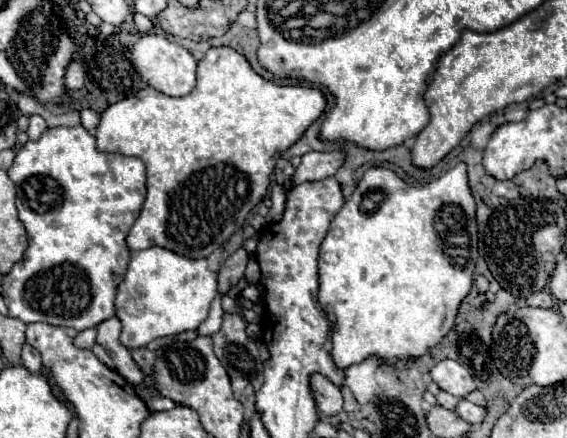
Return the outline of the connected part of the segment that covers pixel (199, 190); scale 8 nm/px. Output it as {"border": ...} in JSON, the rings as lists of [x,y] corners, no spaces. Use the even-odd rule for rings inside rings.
{"border":[[[211,47],[197,65],[197,87],[187,97],[175,99],[153,87],[145,87],[133,97],[107,107],[95,133],[99,151],[141,157],[147,167],[147,199],[141,217],[127,235],[129,249],[141,251],[151,245],[161,245],[193,259],[209,257],[239,229],[237,221],[241,215],[249,215],[263,199],[279,155],[303,137],[307,127],[321,117],[325,105],[327,99],[321,89],[309,85],[277,85],[257,75],[239,51]]]}

